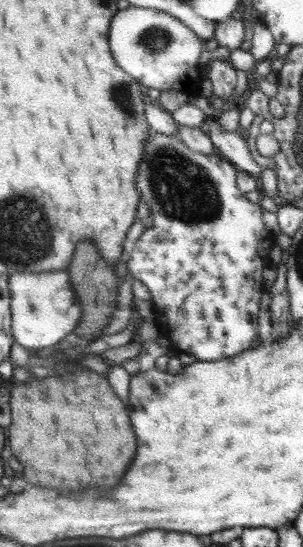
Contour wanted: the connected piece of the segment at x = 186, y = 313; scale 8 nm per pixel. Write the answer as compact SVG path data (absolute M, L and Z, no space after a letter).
M151 130L146 143L144 143L144 155L139 164L137 176L135 176L135 185L139 193L148 202L150 217L153 220L152 228L142 233L136 242L136 247L132 250L130 260L127 262L128 272L134 279L140 280L142 284L148 287L151 292L153 303L153 321L159 323L167 332L167 344L177 353L192 354L196 361L214 361L226 358L232 358L234 355L242 354L245 350L252 350L260 346L258 339L258 310L260 310L260 298L264 289L264 278L262 272L264 267L269 265L269 252L275 245L275 236L266 230L263 223L261 205L251 202L244 196L242 190L236 187L235 178L236 166L223 159L217 152L204 155L190 150L178 137L173 134L162 134Z

